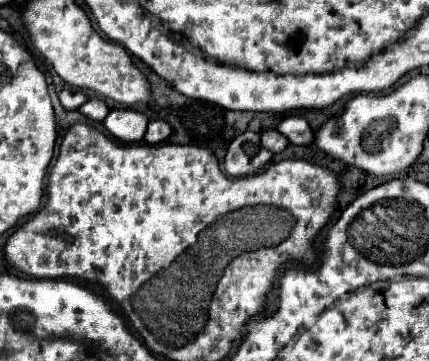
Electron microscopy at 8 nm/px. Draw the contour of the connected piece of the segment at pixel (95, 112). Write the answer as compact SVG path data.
M87 100L81 108L79 108L81 114L85 114L87 118L95 120L95 122L103 122L105 116L109 114L109 108L103 100Z

